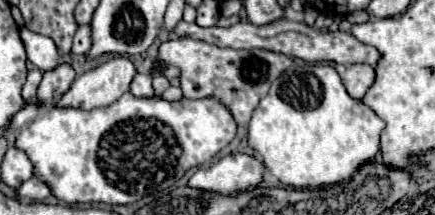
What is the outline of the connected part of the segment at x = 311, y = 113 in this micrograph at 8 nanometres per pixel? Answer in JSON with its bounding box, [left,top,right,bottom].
[247,62,385,190]

